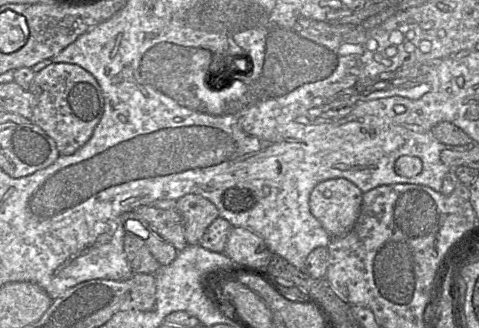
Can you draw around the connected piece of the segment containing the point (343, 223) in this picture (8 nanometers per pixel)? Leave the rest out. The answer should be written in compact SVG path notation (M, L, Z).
M346 178L327 179L314 186L309 207L331 237L341 237L355 225L363 192Z

